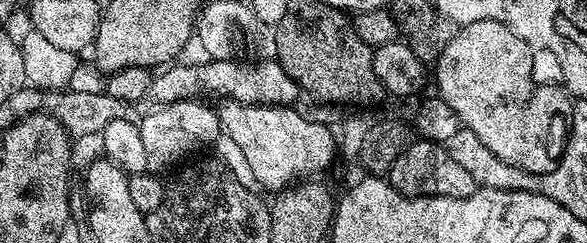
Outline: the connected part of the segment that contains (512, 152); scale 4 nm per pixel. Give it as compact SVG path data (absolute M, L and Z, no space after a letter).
M469 23L456 28L453 39L434 61L433 81L435 77L437 96L453 107L460 126L473 131L497 159L530 173L548 173L559 166L561 155L553 151L553 143L566 144L569 117L564 110L546 109L539 102L531 56L531 46L513 35L505 23Z

